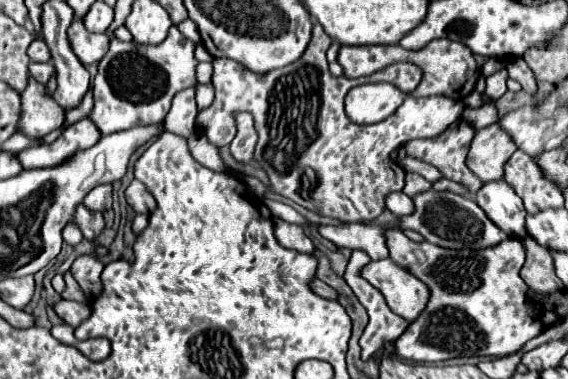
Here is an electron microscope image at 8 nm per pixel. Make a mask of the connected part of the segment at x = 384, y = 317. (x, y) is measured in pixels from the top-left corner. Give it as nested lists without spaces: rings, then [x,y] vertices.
[[[353,250],[349,265],[347,265],[347,271],[345,271],[345,275],[343,275],[343,279],[347,281],[347,285],[349,285],[349,287],[353,289],[353,293],[357,295],[359,303],[361,303],[361,305],[367,309],[367,313],[369,313],[369,325],[367,325],[367,329],[365,329],[361,341],[359,341],[359,343],[361,343],[361,359],[363,361],[370,359],[374,353],[377,352],[377,349],[381,349],[387,341],[393,341],[393,339],[401,337],[401,333],[403,333],[403,331],[407,329],[407,325],[409,325],[409,321],[405,321],[403,317],[395,315],[395,313],[387,307],[387,303],[385,303],[383,295],[379,293],[379,289],[375,289],[369,281],[363,281],[363,277],[359,277],[359,269],[363,269],[363,265],[367,265],[369,261],[371,261],[371,259],[364,251]]]

